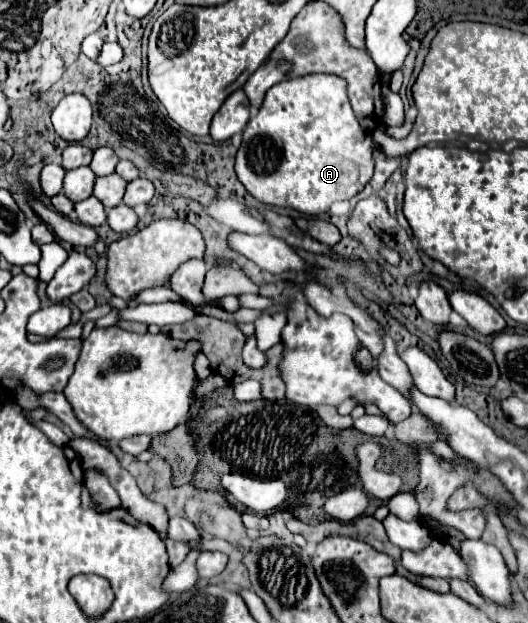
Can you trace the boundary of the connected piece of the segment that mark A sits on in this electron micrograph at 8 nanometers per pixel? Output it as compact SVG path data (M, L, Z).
M307 74L303 78L289 78L275 84L257 116L253 116L243 130L243 144L237 152L235 172L247 192L263 204L293 208L301 214L319 216L329 210L337 200L349 200L357 196L373 176L373 134L359 126L349 98L347 82L331 74Z

